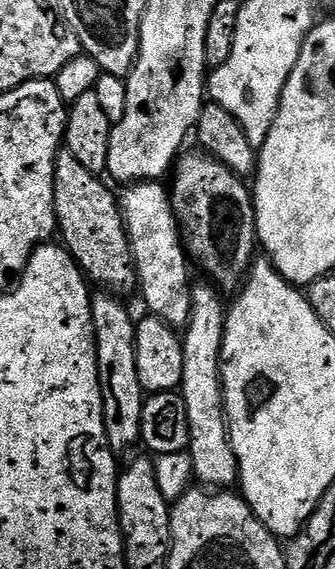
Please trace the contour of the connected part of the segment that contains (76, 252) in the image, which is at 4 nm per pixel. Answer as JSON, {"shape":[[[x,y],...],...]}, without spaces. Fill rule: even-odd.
{"shape":[[[59,150],[57,159],[54,160],[54,213],[56,216],[56,227],[62,231],[61,242],[64,244],[70,256],[78,262],[82,268],[82,274],[86,276],[91,284],[99,283],[99,288],[113,293],[119,297],[126,297],[138,285],[138,274],[134,268],[134,258],[130,252],[130,242],[126,232],[126,223],[122,220],[122,209],[117,194],[113,195],[108,188],[102,184],[99,176],[93,175],[71,151]]]}

